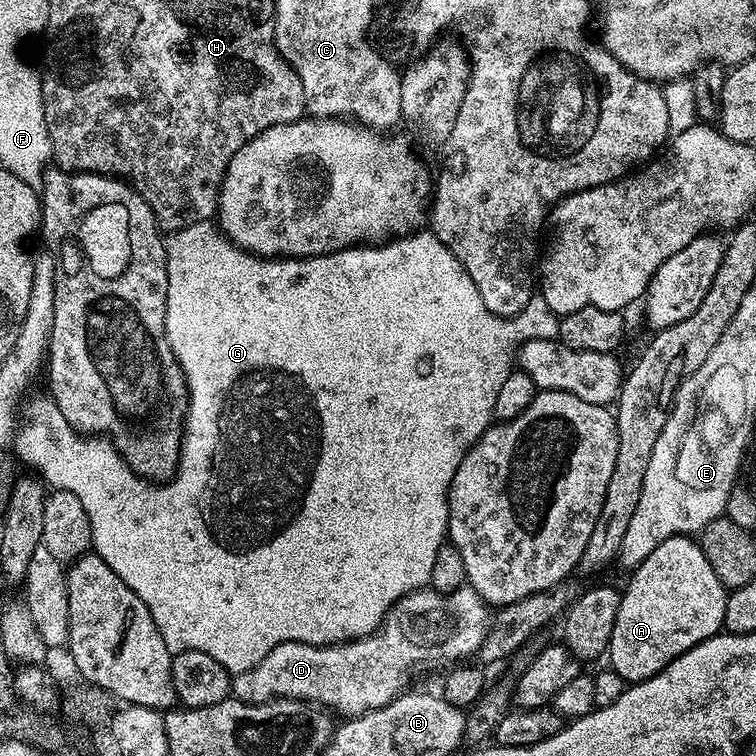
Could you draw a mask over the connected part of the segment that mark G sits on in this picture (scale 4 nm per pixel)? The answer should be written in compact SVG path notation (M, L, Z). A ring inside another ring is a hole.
M205 222L203 224L191 224L189 228L171 233L166 247L168 250L168 297L166 298L164 333L170 342L172 352L176 356L181 370L184 372L184 383L188 385L188 395L186 397L188 410L184 417L184 430L180 441L180 462L174 479L168 482L173 482L173 484L164 482L161 483L164 485L158 488L148 488L144 485L146 482L141 473L134 470L133 465L129 464L120 455L111 439L75 432L70 426L70 422L66 422L66 418L62 418L62 410L58 410L58 406L52 401L51 395L48 394L33 398L32 405L28 408L28 421L25 423L23 421L19 425L18 430L24 433L24 436L21 436L18 431L15 433L14 445L16 445L17 454L26 463L40 468L36 470L38 470L39 475L49 489L78 494L78 502L82 502L82 506L85 507L86 514L90 518L92 548L95 555L101 556L104 564L110 566L110 570L114 570L114 574L118 574L118 578L122 578L122 582L126 582L126 586L130 586L130 590L134 590L134 594L138 594L138 598L142 598L142 602L146 602L146 610L150 610L150 614L154 618L169 652L175 654L186 650L202 650L202 654L210 654L210 658L214 658L214 662L222 662L222 666L228 673L235 674L258 666L258 662L262 662L262 658L266 658L266 654L270 654L270 650L274 650L274 646L286 642L342 644L346 640L361 640L363 636L371 636L384 623L385 616L394 604L397 604L406 594L417 592L419 588L428 584L430 570L434 570L434 558L438 554L441 544L445 543L446 540L448 531L448 488L452 485L454 474L458 470L462 458L466 458L466 454L472 449L472 445L480 439L485 429L493 423L492 411L494 410L494 402L498 398L498 389L502 387L502 382L508 377L509 372L513 371L514 357L517 355L518 346L524 344L527 340L551 340L559 337L560 321L556 313L550 310L550 306L546 306L543 295L536 294L517 316L494 314L486 306L486 302L482 300L482 294L478 294L478 286L472 281L470 274L466 274L462 262L458 262L456 255L446 246L442 246L442 242L438 242L438 238L430 230L417 230L407 236L377 243L375 246L353 246L344 248L341 252L328 252L324 256L265 258L245 252L243 248L233 244L220 231L219 227Z

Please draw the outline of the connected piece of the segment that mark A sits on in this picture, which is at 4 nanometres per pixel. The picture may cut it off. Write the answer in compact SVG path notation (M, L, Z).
M681 534L666 538L631 573L628 585L622 588L618 618L614 622L614 634L608 643L607 663L625 682L649 680L662 671L671 660L698 646L703 640L717 635L723 629L728 592L718 582L718 574L710 570L706 554L702 554L699 543L691 535Z

